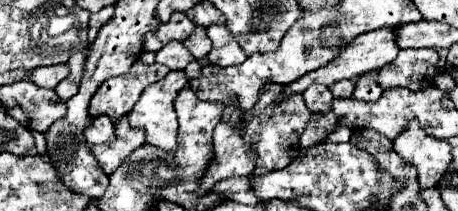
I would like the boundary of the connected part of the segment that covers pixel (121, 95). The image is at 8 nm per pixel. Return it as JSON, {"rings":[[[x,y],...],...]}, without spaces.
{"rings":[[[135,62],[127,74],[109,78],[97,88],[89,102],[89,116],[95,118],[97,114],[107,114],[113,122],[121,116],[127,116],[133,110],[137,98],[143,94],[143,90],[149,84],[165,78],[167,74],[167,66],[147,66],[143,62]]]}

